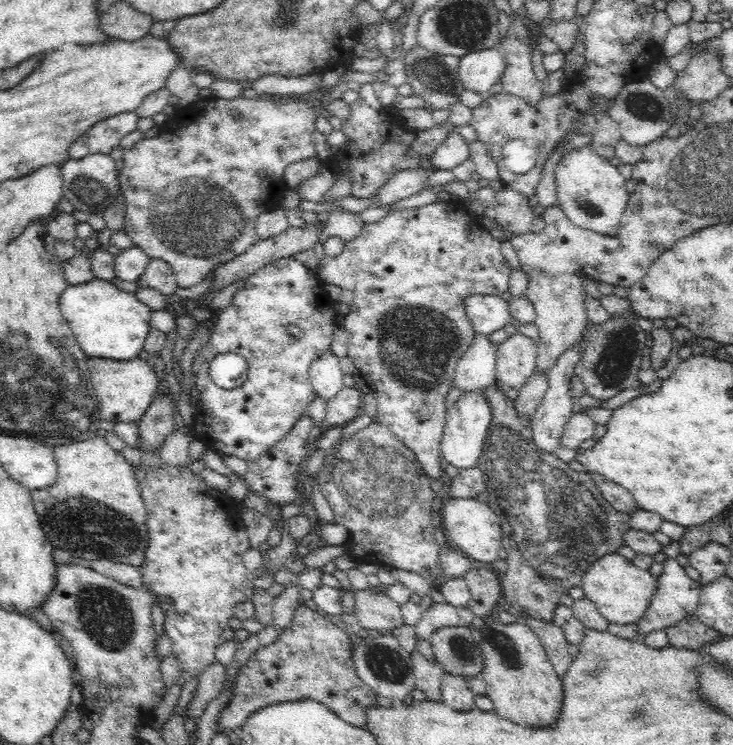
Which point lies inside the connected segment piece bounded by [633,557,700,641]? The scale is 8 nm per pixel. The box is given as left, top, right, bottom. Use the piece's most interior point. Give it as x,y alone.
676,596

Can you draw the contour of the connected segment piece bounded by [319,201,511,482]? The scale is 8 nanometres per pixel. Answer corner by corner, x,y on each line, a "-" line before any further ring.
435,201
421,207
412,207
409,209
393,210
387,216
376,222
376,224
366,224
356,238
345,244
343,252
334,257
324,255
320,259
319,269
322,282
324,284
334,284
342,288
348,288
353,292
353,300
349,304
349,313
344,317
343,327
345,328
347,338
349,340
347,356
352,360
358,375
374,386
375,397
377,398
377,423
386,426
392,434
399,438
404,446
412,450
416,455
418,463
423,467
426,476
433,481
441,480
444,463
441,457
441,438
443,437
443,429
446,420
446,395
452,388
452,376
456,370
456,364
460,360
462,354
468,350
469,344
472,344
474,337
474,329
466,317
464,311
464,300
472,294
480,295
499,295
509,290
508,279
511,273
511,266
506,261
500,249
501,241
494,238
490,233
482,227
482,223
477,223
477,218
471,213
466,204
462,201

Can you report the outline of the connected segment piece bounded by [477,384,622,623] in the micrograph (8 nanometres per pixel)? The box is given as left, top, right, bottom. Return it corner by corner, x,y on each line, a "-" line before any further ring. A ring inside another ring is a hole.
495,384
482,389
483,394
487,398
487,401
491,404
492,409
492,426
488,428
488,438
484,442
483,454
478,462
477,468
484,473
485,486
487,487
486,496
484,500
488,503
488,506
496,513
496,518
500,523
501,528
501,544
506,549
508,563
508,570
500,575
499,583
501,588
501,604
500,608
505,609
510,614
513,614
518,621
524,618
526,615
539,621
550,623
553,620
555,608
559,605
561,596
567,594
569,588
576,586
580,587
580,578
586,570
590,569
590,566
597,562
600,558
603,558
606,554
616,553
622,546
600,546
606,538
606,530
608,530
608,513
604,510
604,507
600,506
600,503
596,501
596,498
589,492
589,489
572,479
572,470
568,467
567,463
562,462
553,454
545,454
544,452
538,452
536,444
533,442
531,425
526,419
520,419
514,411
514,400
506,397

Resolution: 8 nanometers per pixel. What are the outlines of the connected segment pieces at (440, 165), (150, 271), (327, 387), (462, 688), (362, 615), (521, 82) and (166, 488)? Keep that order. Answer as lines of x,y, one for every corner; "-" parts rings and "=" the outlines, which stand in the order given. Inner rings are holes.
451,132
448,138
434,148
434,152
427,159
427,166
433,170
452,170
469,156
469,144
460,134
=
151,257
150,260
148,260
148,264
146,264
146,268
144,268
144,272
138,276
136,283
142,288
154,288
154,290
158,290
158,292
166,296
170,295
177,287
177,280
172,267
162,259
=
324,350
308,366
309,379
315,389
315,394
322,396
324,400
330,400
336,396
343,387
343,373
338,359
339,357
332,351
=
445,673
441,680
442,703
463,713
475,708
475,694
464,679
=
383,589
353,590
355,616
361,628
389,633
404,624
400,606
386,597
=
514,15
514,18
511,19
512,23
508,30
508,36
502,40
502,44
504,44
507,52
503,92
520,97
528,105
535,107
543,97
543,83
539,82
534,75
532,69
532,50
538,46
536,40
542,36
544,25
542,21
538,21
537,23
529,21
529,24
533,27
533,31
530,33
530,29
524,27
523,22
519,20
518,16
=
138,466
135,476
146,509
146,526
150,534
147,538
146,562
139,567
143,588
150,588
155,604
162,608
165,632
170,637
179,667
184,670
185,678
189,679
190,676
200,675
215,661
214,652
218,644
235,638
235,630
228,625
234,605
253,600
255,576
243,564
243,555
250,549
250,541
244,525
240,523
235,501
208,486
200,476
193,476
188,466

